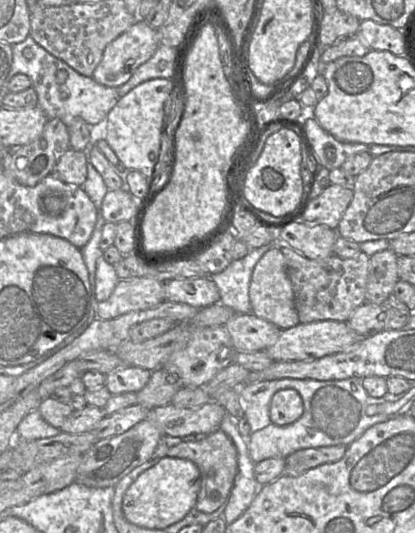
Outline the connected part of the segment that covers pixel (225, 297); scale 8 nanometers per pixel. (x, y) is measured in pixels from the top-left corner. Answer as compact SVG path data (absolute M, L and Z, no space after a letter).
M275 243L251 249L243 258L233 260L222 272L210 275L220 293L220 303L239 314L252 313L249 298L250 283L255 265Z

